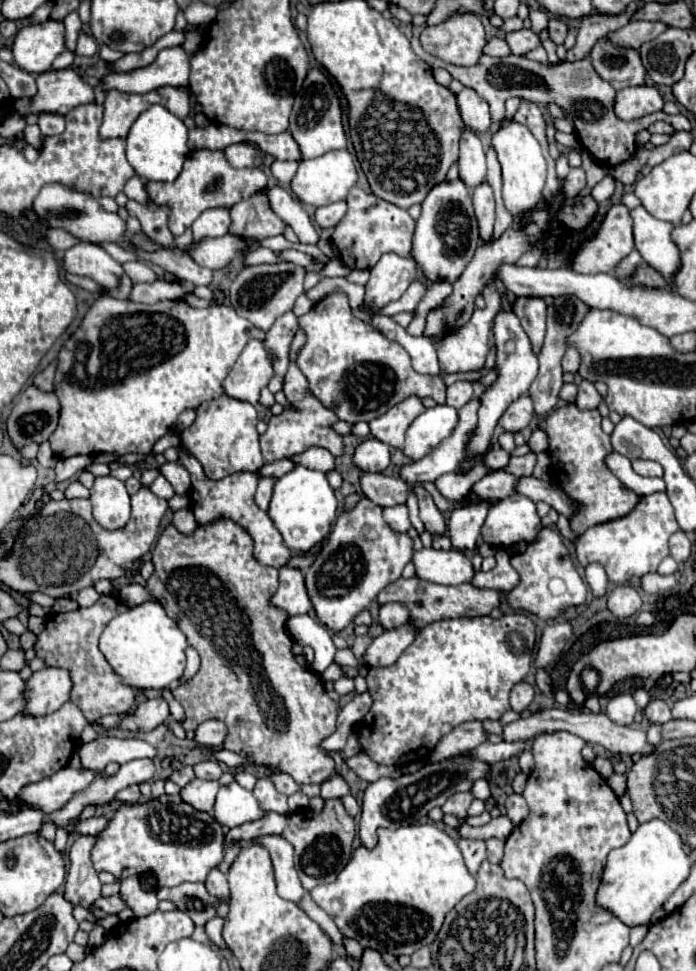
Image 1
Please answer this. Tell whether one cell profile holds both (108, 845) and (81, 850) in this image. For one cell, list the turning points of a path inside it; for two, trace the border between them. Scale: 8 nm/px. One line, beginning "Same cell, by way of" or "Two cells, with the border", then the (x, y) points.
Two cells, with the border (98, 834), (98, 842), (97, 844), (95, 844), (95, 847), (91, 852), (91, 860), (93, 861), (95, 870), (97, 870), (98, 873)

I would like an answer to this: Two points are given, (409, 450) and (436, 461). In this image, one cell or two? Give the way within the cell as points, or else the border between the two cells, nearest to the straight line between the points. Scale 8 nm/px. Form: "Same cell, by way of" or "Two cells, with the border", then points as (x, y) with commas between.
Two cells, with the border (412, 461), (419, 461), (427, 456), (427, 454), (430, 454), (445, 438), (448, 438), (453, 433), (455, 426), (458, 424), (458, 409)

